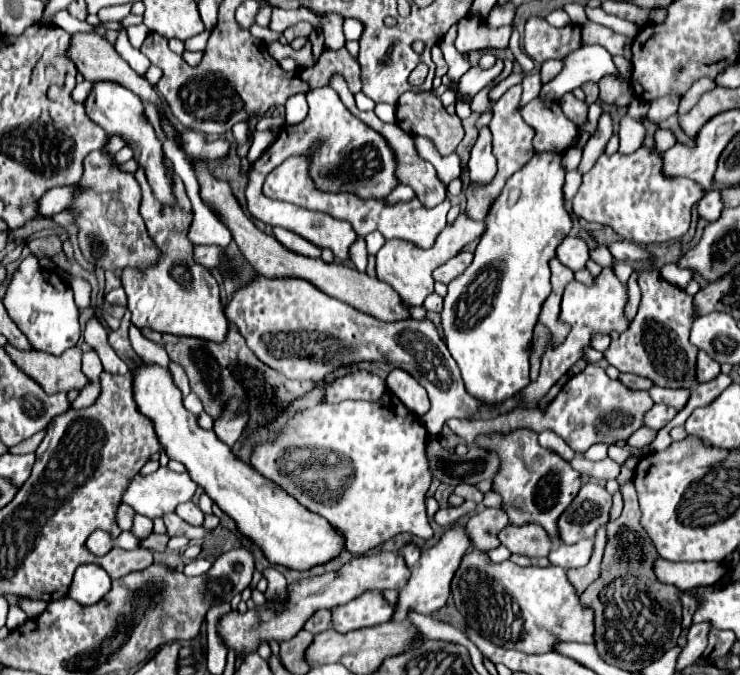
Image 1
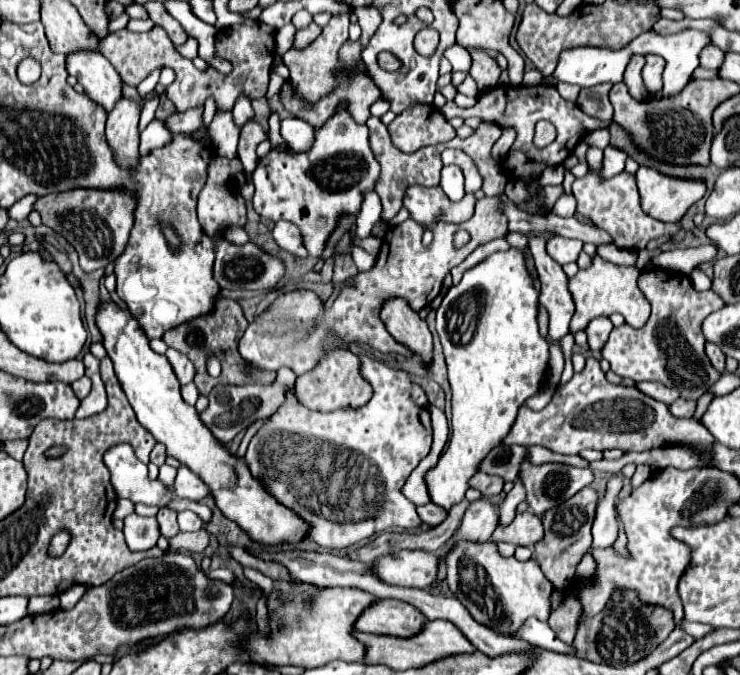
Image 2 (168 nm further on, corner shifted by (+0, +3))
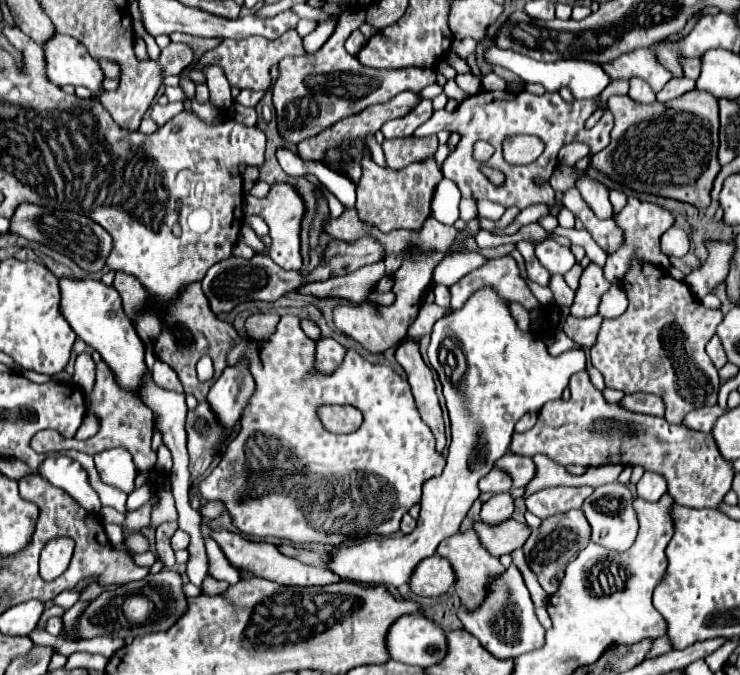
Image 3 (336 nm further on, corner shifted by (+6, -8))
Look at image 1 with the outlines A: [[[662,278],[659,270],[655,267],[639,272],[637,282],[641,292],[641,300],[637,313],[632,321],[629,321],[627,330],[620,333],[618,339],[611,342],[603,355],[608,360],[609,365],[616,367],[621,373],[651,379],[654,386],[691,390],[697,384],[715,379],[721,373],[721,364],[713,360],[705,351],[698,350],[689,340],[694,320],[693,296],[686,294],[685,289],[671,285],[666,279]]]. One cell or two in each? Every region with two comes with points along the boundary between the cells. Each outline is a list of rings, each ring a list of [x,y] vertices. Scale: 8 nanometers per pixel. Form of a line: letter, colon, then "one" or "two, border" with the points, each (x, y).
A: two, border (699, 350), (695, 358), (695, 380), (697, 383)

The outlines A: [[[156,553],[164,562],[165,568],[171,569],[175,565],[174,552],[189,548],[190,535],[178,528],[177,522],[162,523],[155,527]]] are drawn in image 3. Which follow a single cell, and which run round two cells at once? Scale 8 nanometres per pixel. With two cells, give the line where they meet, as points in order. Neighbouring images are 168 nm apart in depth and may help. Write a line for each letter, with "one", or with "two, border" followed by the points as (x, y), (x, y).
A: two, border (178, 528), (170, 537), (170, 545), (174, 551)

